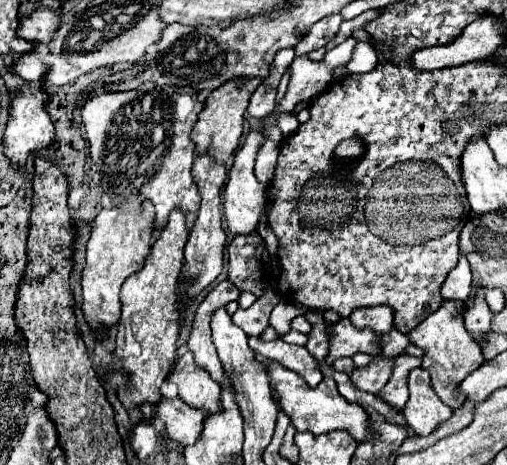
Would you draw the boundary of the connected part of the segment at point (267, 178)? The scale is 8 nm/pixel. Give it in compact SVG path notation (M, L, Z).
M266 140L266 142L262 144L262 148L260 148L260 152L257 154L254 168L255 176L261 183L268 184L272 181L278 155L278 142Z

